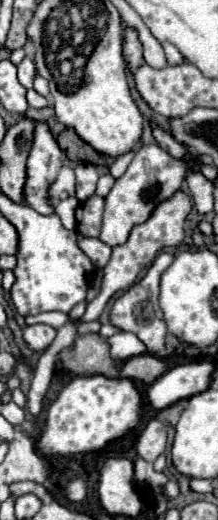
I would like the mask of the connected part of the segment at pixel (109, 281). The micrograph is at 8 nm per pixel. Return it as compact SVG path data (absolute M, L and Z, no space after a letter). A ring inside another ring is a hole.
M176 191L170 199L158 203L158 207L154 207L154 215L150 215L150 219L146 219L146 223L138 223L134 225L134 229L130 231L130 237L124 245L112 247L112 259L110 263L104 267L104 277L102 277L102 289L100 295L88 303L86 313L80 317L78 323L88 323L88 321L96 321L102 313L102 309L106 307L108 299L112 295L116 295L118 291L124 291L128 287L134 285L138 273L142 271L142 267L150 265L154 261L154 257L158 255L158 251L162 251L164 247L178 247L184 241L184 225L186 225L186 217L192 209L192 197L184 191Z

